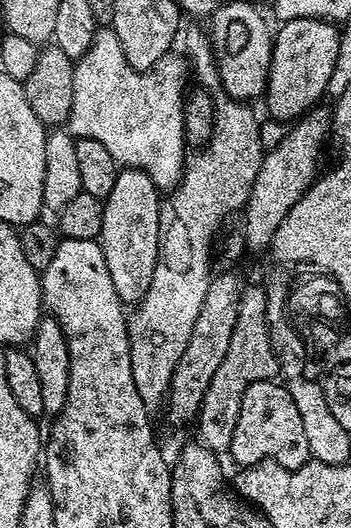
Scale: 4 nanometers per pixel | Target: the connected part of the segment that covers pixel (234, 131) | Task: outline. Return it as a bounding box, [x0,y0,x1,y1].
[127,19,265,407]

